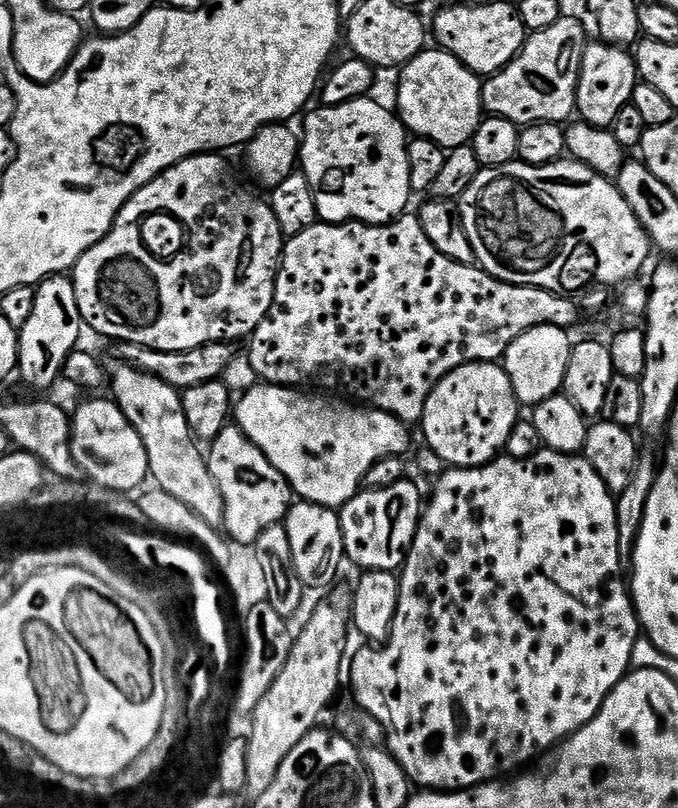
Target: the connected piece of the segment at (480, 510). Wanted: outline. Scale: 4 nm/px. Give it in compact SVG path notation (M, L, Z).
M541 450L525 460L515 460L513 456L504 454L493 460L491 464L484 464L480 468L449 467L447 471L448 473L437 482L436 489L432 492L432 501L429 504L427 501L426 507L423 509L420 525L412 543L412 549L408 552L408 556L404 560L404 567L399 573L400 593L398 594L398 610L392 623L392 632L387 640L383 641L382 646L364 646L368 648L362 649L353 660L351 657L350 672L352 668L352 692L356 695L357 702L365 708L363 711L367 715L373 716L384 724L386 747L394 759L400 763L402 770L406 770L406 774L411 778L413 785L434 792L463 792L531 765L533 761L555 748L557 744L573 736L582 726L589 724L606 702L608 695L614 690L614 686L618 686L618 682L624 679L632 668L634 646L636 641L641 639L642 629L640 620L636 617L636 607L632 605L632 593L629 585L626 583L625 573L624 576L620 573L622 557L620 555L620 543L618 542L616 496L606 486L606 482L602 482L602 478L598 478L598 470L594 470L594 466L590 466L590 462L585 460L583 455L567 456L561 452Z

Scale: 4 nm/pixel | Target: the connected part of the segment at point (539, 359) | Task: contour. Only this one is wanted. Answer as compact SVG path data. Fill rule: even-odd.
M543 324L526 330L522 338L514 338L514 342L502 358L502 367L510 378L516 399L521 405L541 404L546 402L546 398L557 395L563 389L566 366L570 366L570 354L574 343L573 337L568 335L570 332L567 328Z

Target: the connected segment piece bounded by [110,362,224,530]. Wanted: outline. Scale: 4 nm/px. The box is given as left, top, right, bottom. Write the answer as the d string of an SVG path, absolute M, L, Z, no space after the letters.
M116 362L116 365L110 368L110 388L111 384L111 399L116 401L122 414L126 414L130 426L134 426L134 430L138 430L138 434L146 446L148 470L151 479L153 481L156 479L155 487L172 494L174 498L178 498L178 501L184 502L194 514L200 516L210 527L217 530L223 529L224 503L222 502L222 494L218 490L218 482L214 482L214 478L210 474L205 453L202 448L200 452L201 445L187 424L186 414L183 413L181 393L177 392L175 388L166 386L166 382L162 382L162 378L154 378L154 374L146 374L123 362Z

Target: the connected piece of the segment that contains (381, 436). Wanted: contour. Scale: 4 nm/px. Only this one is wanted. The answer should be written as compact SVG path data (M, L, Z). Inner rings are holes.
M258 382L235 401L234 424L242 430L242 434L246 434L246 438L250 438L250 442L254 442L254 446L258 446L258 450L262 450L262 454L266 454L266 458L284 475L288 487L301 501L339 510L361 491L364 476L374 462L387 456L405 455L410 428L377 408L357 406L352 402L335 404L324 397L327 395L307 396L304 392L307 391L285 388L282 384Z

